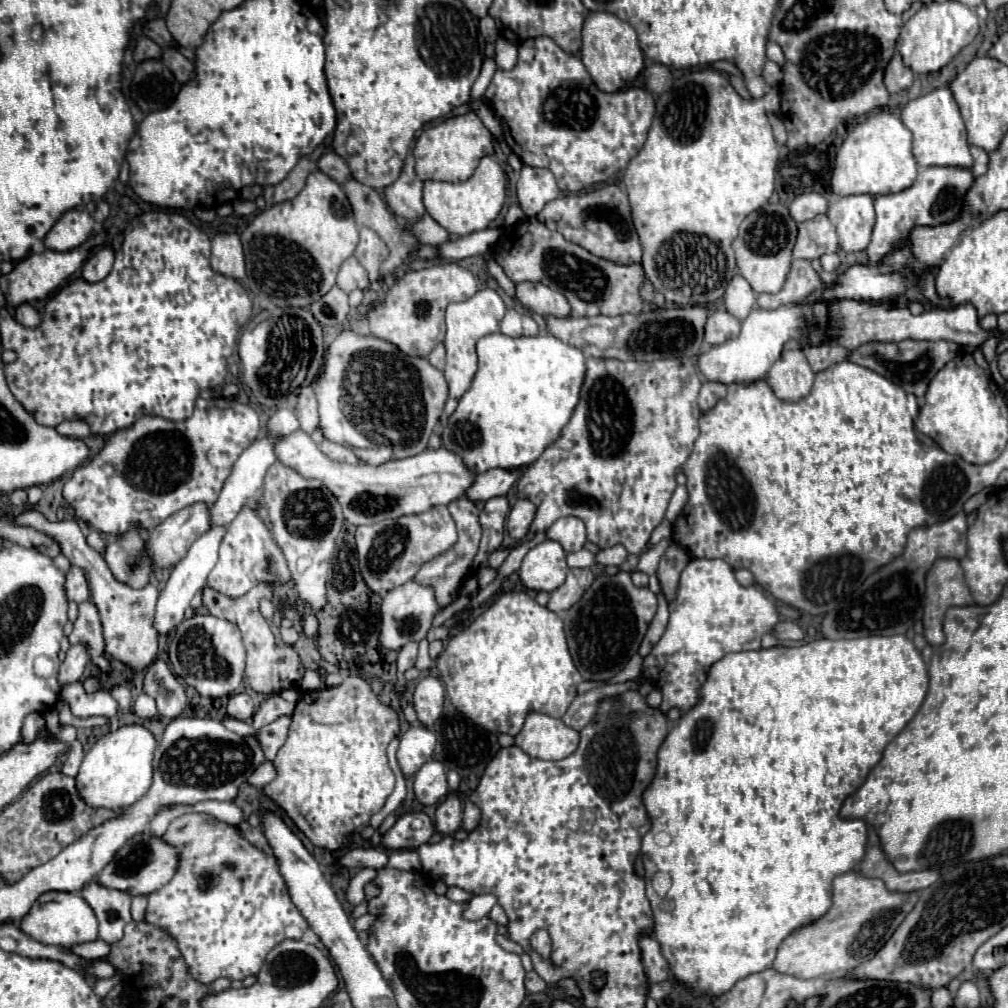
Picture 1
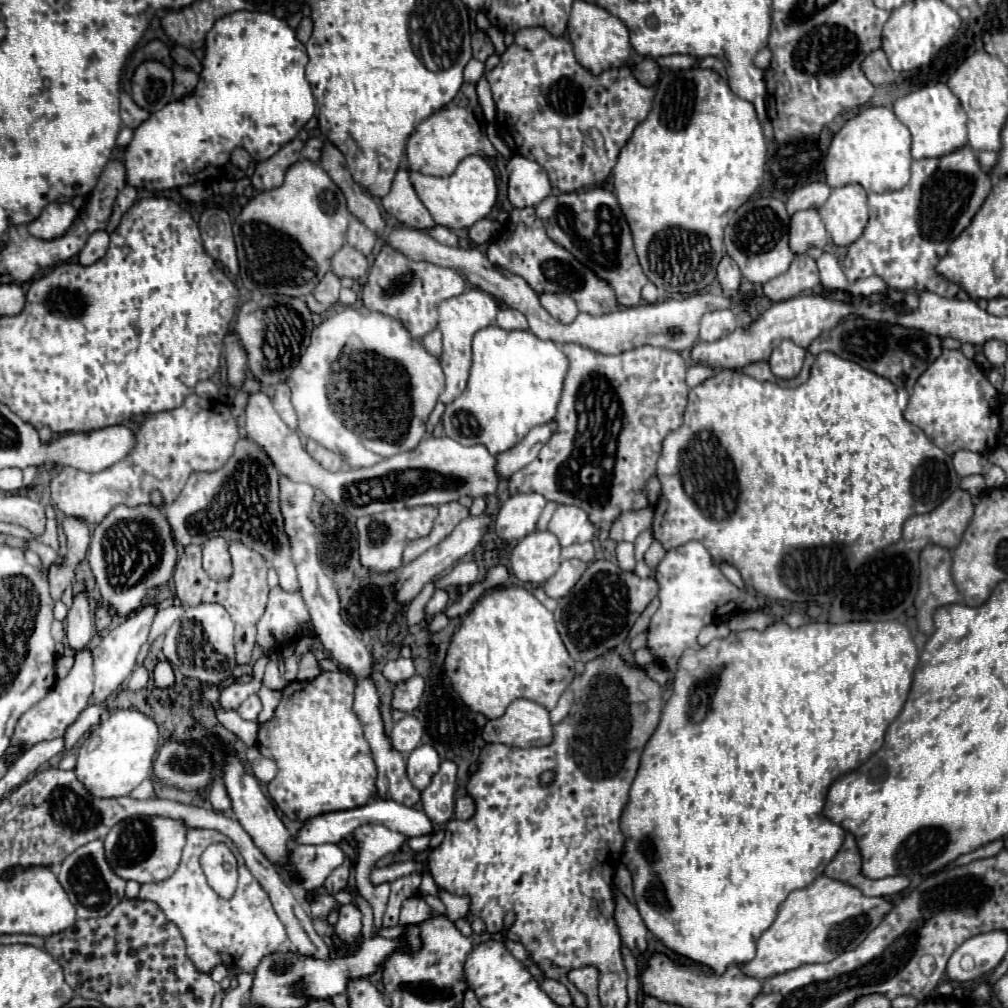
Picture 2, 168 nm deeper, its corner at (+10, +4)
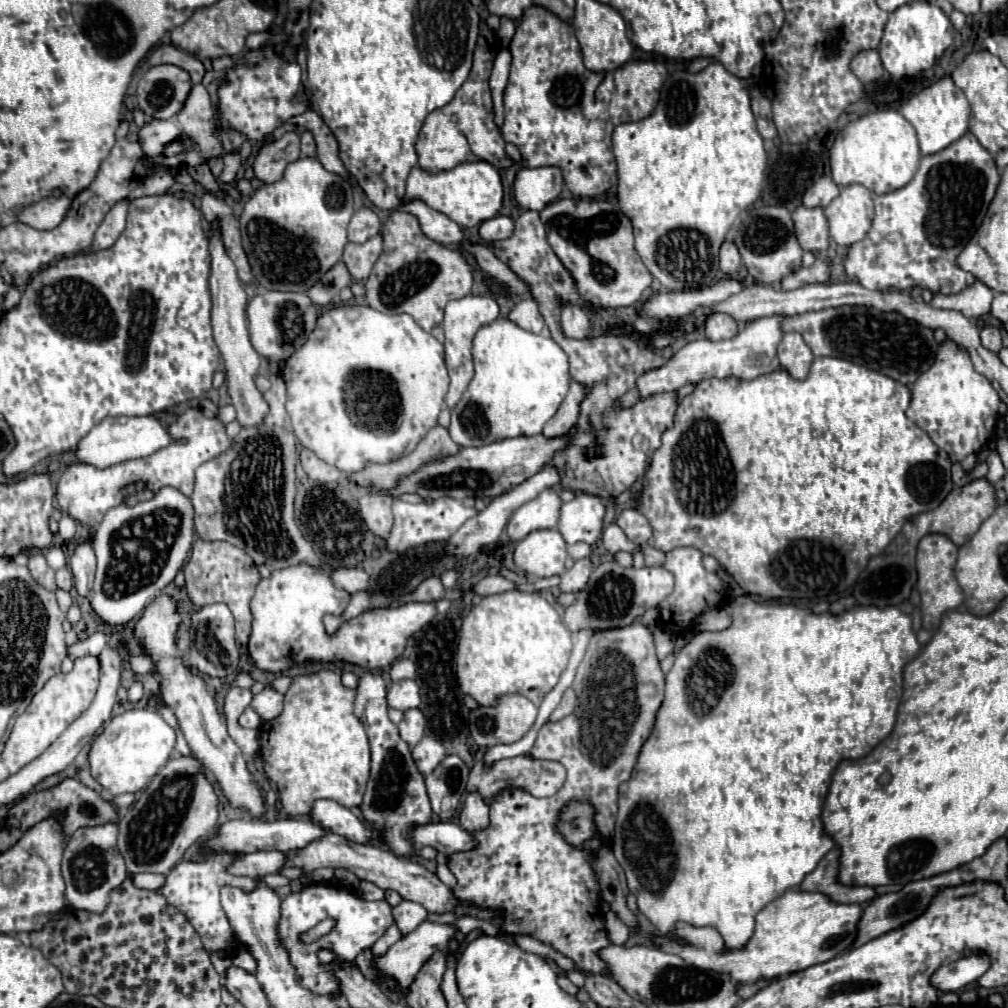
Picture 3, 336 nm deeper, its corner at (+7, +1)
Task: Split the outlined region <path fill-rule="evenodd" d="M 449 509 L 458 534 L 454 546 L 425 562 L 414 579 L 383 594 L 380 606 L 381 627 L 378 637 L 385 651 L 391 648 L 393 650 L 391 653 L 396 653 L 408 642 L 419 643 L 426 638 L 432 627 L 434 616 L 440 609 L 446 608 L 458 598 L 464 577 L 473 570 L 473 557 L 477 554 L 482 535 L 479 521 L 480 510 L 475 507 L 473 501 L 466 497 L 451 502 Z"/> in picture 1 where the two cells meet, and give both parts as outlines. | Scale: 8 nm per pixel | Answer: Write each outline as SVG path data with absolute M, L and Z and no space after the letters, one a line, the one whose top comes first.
M465 497L464 499L451 502L449 509L457 529L457 542L446 552L425 562L414 577L416 582L433 587L440 609L446 608L458 598L459 588L461 588L464 577L473 570L473 557L477 554L482 535L482 528L479 521L480 510L475 507L473 501Z
M414 579L405 582L393 590L386 591L382 597L380 606L381 627L379 631L379 643L384 647L385 651L389 648L396 653L402 646L408 642L415 641L419 643L427 637L434 616L438 614L440 606L437 603L434 589L429 585L422 585Z

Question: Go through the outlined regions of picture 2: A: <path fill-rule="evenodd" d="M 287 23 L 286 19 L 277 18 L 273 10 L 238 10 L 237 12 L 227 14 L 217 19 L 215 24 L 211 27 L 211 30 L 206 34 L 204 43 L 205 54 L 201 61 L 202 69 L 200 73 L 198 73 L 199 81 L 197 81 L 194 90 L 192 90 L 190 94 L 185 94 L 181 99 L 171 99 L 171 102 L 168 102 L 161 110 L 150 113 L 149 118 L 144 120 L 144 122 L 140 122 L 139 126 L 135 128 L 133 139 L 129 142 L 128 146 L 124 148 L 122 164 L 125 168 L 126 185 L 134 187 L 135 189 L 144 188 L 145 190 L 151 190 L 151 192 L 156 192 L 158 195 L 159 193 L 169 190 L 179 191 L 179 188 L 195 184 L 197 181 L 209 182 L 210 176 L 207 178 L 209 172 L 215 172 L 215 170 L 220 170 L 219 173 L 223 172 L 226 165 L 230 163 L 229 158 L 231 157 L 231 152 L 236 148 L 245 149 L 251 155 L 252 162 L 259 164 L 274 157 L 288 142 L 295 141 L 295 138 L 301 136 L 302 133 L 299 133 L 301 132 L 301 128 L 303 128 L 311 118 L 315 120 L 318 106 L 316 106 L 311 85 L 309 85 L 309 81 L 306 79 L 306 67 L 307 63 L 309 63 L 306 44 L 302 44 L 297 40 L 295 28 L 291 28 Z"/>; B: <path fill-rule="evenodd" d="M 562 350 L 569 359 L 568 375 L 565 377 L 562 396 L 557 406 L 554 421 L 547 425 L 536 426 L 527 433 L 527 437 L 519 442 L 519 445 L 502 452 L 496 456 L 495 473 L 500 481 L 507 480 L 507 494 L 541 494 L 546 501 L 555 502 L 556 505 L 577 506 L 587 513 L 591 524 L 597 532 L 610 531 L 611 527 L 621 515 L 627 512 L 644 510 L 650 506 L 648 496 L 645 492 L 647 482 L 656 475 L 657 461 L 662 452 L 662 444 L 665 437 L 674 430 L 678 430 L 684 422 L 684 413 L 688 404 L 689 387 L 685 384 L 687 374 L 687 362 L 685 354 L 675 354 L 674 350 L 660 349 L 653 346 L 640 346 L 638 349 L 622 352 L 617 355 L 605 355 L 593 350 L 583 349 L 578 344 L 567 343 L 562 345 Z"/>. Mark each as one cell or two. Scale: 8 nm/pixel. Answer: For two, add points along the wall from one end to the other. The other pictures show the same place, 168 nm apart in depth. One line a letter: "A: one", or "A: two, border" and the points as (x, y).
A: one
B: two, border (554, 420), (555, 428), (540, 447), (538, 454), (529, 463), (506, 479)

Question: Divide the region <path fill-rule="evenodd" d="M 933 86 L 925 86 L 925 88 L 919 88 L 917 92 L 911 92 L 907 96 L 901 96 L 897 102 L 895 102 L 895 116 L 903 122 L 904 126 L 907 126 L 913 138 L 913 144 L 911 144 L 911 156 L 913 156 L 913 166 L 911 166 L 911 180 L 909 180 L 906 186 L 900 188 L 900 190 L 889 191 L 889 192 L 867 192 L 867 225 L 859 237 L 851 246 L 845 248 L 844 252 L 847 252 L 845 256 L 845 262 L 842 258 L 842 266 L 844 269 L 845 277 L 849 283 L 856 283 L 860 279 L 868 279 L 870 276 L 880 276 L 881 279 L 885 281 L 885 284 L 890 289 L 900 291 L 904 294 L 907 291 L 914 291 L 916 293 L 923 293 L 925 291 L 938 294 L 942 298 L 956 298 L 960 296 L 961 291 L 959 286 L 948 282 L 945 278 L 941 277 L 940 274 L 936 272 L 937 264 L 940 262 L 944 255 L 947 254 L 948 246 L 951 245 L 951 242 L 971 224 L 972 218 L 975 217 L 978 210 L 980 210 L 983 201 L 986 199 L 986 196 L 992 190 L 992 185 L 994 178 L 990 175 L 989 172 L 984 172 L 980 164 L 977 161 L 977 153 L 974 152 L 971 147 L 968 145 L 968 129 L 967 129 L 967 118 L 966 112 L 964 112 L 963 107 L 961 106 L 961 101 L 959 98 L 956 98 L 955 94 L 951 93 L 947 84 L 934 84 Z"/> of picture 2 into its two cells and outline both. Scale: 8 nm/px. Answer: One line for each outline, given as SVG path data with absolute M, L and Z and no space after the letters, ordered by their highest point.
M934 84L919 88L907 96L901 96L895 102L895 116L907 126L913 138L911 156L913 160L923 158L940 158L955 153L968 145L966 112L961 101L951 93L947 84Z
M967 145L940 158L915 160L911 180L900 190L867 192L867 225L861 237L845 248L845 262L842 258L847 281L856 283L876 275L902 294L928 291L942 298L960 296L959 286L941 277L936 267L951 242L971 224L993 182L993 176L978 163L977 153Z

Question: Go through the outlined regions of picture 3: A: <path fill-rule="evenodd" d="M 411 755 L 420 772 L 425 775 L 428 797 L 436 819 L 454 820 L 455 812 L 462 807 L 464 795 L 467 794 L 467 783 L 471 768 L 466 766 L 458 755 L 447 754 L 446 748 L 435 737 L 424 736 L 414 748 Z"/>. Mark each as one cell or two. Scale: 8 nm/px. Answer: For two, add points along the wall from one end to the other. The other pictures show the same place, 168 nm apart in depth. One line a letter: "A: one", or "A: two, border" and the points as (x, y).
A: two, border (447, 754), (435, 766), (425, 776)

